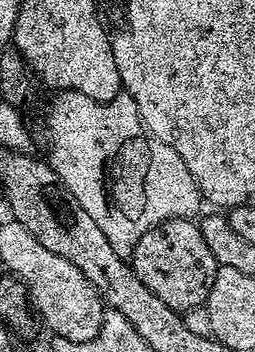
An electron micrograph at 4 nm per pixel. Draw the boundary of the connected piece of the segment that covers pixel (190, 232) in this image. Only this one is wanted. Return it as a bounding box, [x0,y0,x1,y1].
[131,219,218,313]

